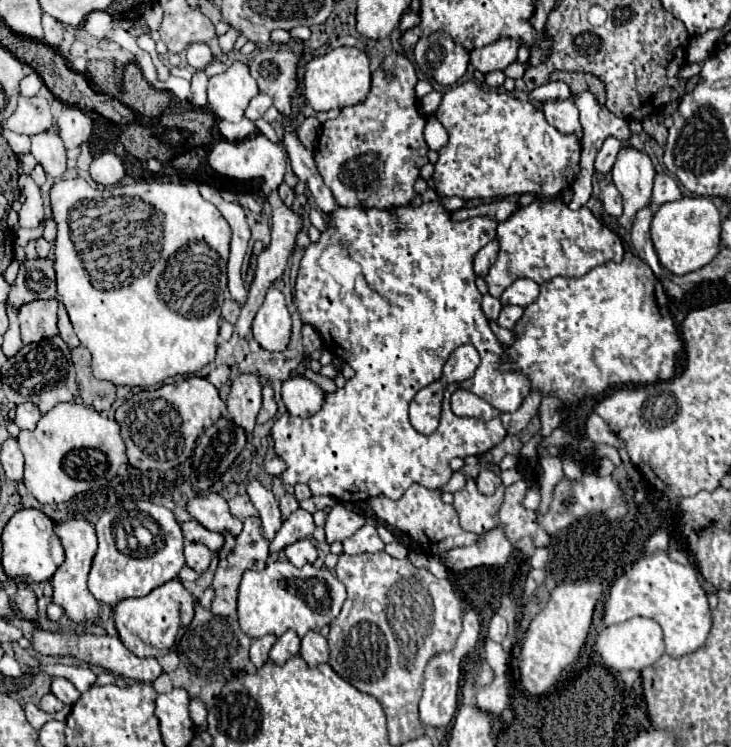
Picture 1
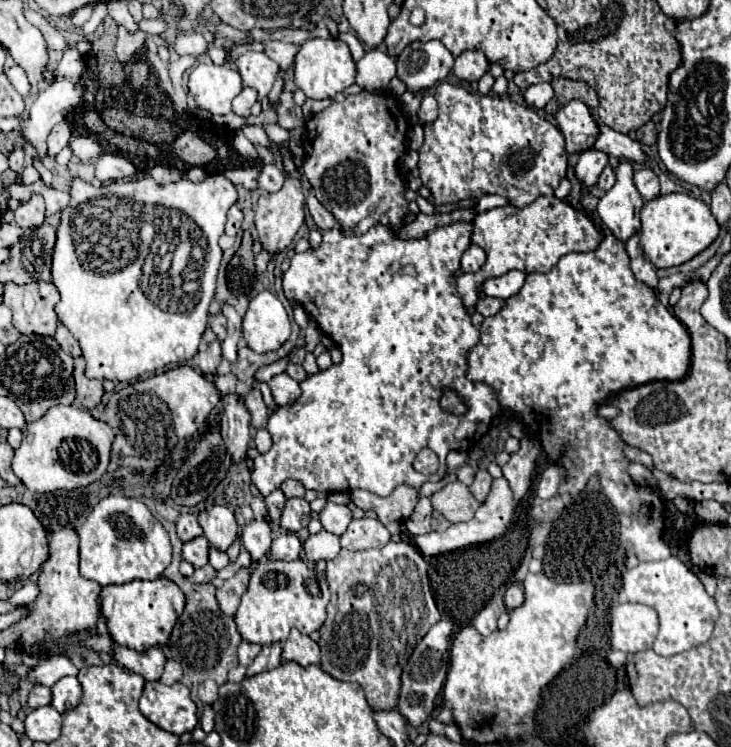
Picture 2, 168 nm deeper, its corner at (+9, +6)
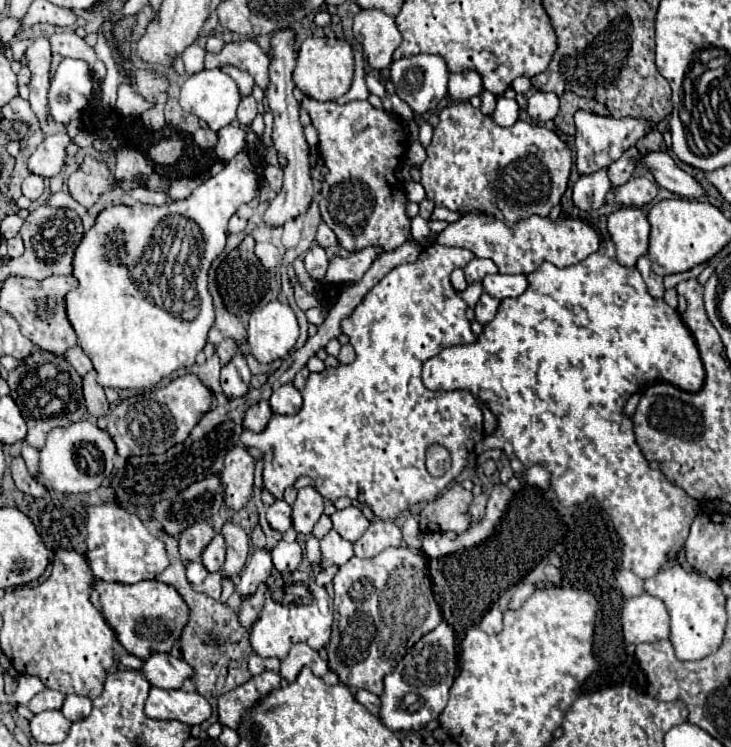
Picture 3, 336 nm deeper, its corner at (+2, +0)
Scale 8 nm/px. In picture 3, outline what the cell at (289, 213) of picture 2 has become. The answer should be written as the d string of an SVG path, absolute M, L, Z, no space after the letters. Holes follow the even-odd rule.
M281 28L273 34L271 38L271 64L269 64L269 86L265 90L267 96L267 104L271 108L271 114L275 116L273 122L273 146L275 150L287 160L285 170L285 180L283 180L283 188L281 192L275 196L275 200L271 200L267 212L265 212L265 222L271 226L281 226L285 224L289 218L295 218L299 214L307 212L307 206L313 198L313 184L311 184L311 166L309 166L309 146L307 140L303 136L303 126L299 122L299 102L293 98L293 68L295 68L295 60L297 60L297 52L295 52L295 30L293 28Z

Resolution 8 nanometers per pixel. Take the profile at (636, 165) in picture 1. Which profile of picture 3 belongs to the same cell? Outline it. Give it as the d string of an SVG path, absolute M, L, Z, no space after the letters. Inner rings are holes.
M623 206L607 220L611 240L615 242L617 262L621 266L635 266L649 246L649 222L647 216L633 206Z

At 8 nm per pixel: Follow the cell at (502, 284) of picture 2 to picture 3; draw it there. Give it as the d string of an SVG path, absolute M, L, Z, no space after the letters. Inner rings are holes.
M489 274L483 278L483 288L497 300L515 298L527 288L527 278L523 274Z

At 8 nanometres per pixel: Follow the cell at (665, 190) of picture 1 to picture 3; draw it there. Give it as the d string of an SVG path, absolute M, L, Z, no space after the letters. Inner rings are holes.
M635 176L625 184L613 188L613 194L621 206L637 206L637 208L653 202L657 192L659 192L657 184L643 176Z

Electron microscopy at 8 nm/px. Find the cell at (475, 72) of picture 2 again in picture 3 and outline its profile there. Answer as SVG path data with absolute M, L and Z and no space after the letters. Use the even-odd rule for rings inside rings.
M463 72L449 76L449 98L455 102L465 102L471 96L479 96L483 92L481 76L477 72Z

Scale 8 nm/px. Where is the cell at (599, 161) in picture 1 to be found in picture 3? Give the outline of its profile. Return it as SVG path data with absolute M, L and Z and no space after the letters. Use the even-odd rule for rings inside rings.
M599 170L589 176L581 176L573 188L573 204L583 212L597 210L605 204L605 196L611 188L613 186L607 176L607 170Z

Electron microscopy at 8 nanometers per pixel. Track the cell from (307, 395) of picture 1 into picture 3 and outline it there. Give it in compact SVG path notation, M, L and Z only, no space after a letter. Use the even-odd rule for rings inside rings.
M283 384L277 390L273 390L269 398L269 406L275 414L297 414L301 410L303 398L299 390L293 384Z

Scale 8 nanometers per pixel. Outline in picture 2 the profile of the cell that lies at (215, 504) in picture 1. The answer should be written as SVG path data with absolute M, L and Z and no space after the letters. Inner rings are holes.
M220 504L208 506L204 512L198 514L198 522L208 542L218 550L226 550L238 536L238 524L234 520L234 512L226 506Z

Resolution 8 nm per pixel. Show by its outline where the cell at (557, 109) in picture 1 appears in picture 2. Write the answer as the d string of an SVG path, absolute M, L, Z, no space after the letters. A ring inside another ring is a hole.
M570 100L554 114L554 118L566 138L566 150L570 154L592 148L592 140L596 140L596 122L584 102Z

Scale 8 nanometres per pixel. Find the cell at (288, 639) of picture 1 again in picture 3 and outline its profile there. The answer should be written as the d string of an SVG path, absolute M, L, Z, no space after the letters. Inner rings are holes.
M265 670L263 674L253 676L241 688L223 694L223 698L219 698L219 722L233 730L239 728L239 722L243 720L247 710L253 708L257 702L261 702L271 690L277 690L279 684L281 676Z

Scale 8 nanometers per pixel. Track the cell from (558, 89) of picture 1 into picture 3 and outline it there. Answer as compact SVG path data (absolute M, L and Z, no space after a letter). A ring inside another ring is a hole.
M535 92L529 98L527 112L529 112L529 116L535 122L553 120L557 116L557 112L559 112L559 98L557 98L557 94L551 94L551 92Z

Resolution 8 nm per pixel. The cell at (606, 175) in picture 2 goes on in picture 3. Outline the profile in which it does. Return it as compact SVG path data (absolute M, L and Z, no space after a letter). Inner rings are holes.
M635 146L627 148L627 150L623 152L623 156L621 156L619 160L611 162L609 168L607 168L611 184L613 184L613 186L621 186L623 182L627 182L627 180L633 176L637 162L639 162L639 152L637 152L637 148L635 148Z

